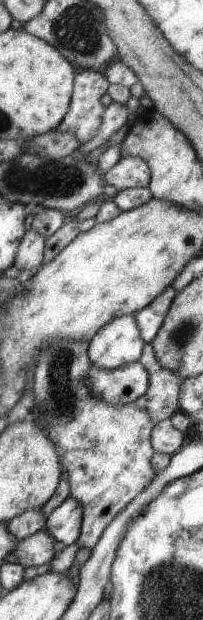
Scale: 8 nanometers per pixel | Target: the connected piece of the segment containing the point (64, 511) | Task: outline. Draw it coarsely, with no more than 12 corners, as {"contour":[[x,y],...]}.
{"contour":[[66,498],[45,520],[63,545],[78,539],[82,508]]}

